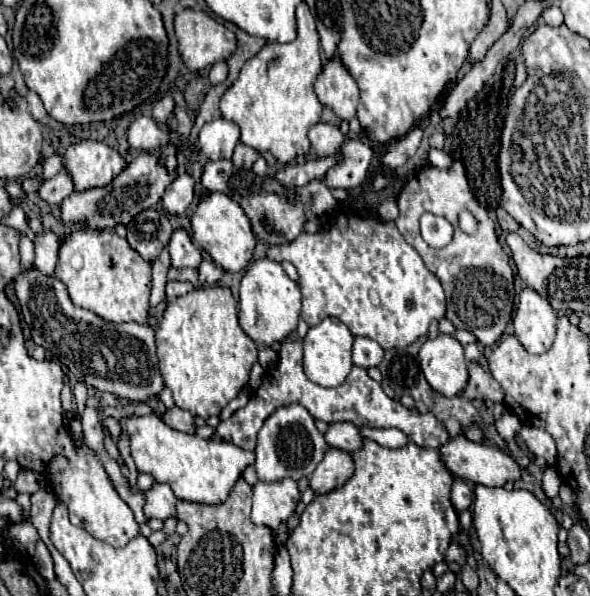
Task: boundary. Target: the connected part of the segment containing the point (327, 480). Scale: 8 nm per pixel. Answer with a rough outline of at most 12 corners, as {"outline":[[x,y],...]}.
{"outline":[[330,448],[316,466],[310,488],[328,494],[354,472],[352,456]]}

